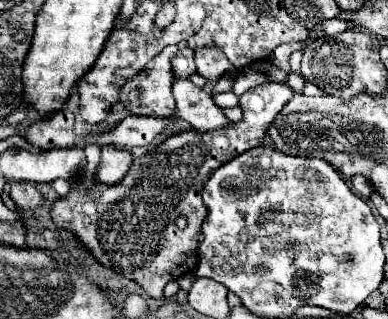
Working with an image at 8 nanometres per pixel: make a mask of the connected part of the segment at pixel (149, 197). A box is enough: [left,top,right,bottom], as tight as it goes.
[52,81,294,299]

